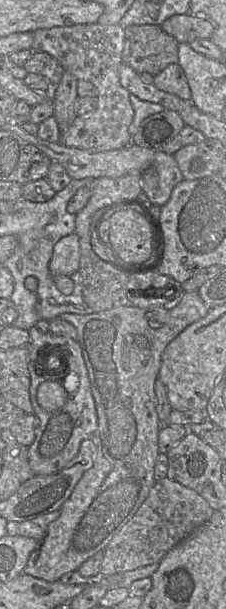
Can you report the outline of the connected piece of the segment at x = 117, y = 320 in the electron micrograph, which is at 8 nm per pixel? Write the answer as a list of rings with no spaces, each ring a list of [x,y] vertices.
[[[183,291],[179,300],[171,306],[157,306],[149,308],[139,308],[133,305],[114,306],[111,309],[88,315],[64,313],[59,316],[61,319],[75,326],[77,330],[77,341],[82,349],[82,354],[88,371],[88,376],[91,383],[91,391],[95,400],[97,411],[98,427],[94,433],[94,439],[97,445],[97,453],[93,466],[84,472],[69,498],[61,506],[59,517],[49,524],[45,536],[39,541],[38,546],[30,554],[23,573],[31,575],[35,578],[53,582],[59,580],[62,575],[77,570],[79,566],[82,565],[88,558],[95,555],[98,551],[105,549],[114,535],[117,534],[119,530],[132,519],[142,503],[146,500],[151,488],[156,482],[154,469],[158,455],[160,454],[158,448],[158,435],[161,429],[161,423],[156,410],[157,398],[155,394],[155,382],[159,377],[162,353],[166,346],[186,327],[205,317],[209,310],[210,307],[202,300],[197,291]]]

